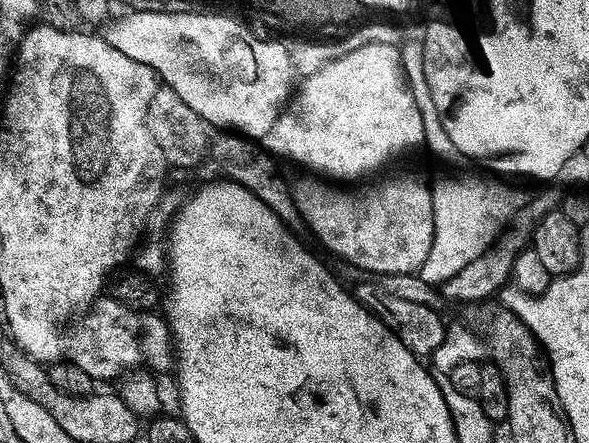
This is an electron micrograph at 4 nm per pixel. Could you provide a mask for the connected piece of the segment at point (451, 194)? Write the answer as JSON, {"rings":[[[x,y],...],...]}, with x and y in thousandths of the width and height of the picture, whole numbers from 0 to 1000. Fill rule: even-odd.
{"rings":[[[725,221],[716,228],[715,244],[722,280],[723,332],[756,370],[740,411],[735,411],[732,420],[735,506],[739,508],[735,553],[728,578],[708,616],[722,637],[749,646],[779,619],[783,607],[800,596],[810,578],[820,573],[834,546],[859,517],[874,481],[895,458],[898,442],[857,413],[862,409],[822,386],[813,388],[812,377],[789,379],[793,370],[786,348],[756,298],[752,266],[742,253],[740,237]]]}

